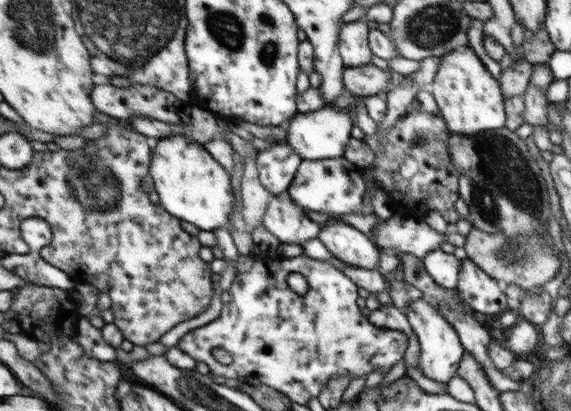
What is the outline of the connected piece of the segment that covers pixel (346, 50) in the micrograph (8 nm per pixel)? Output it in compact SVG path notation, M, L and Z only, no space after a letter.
M363 19L343 23L340 27L339 53L345 68L371 64L373 52L367 39L370 28Z

